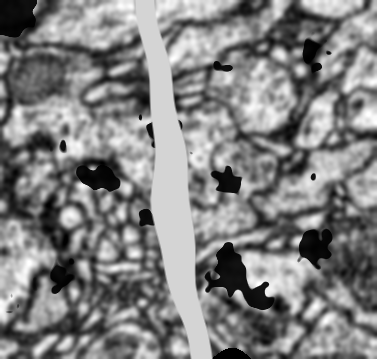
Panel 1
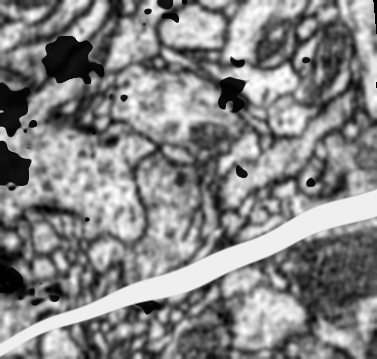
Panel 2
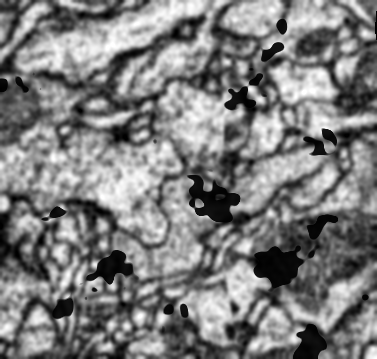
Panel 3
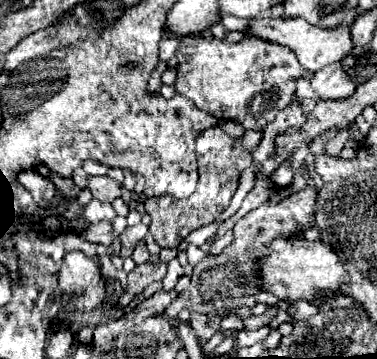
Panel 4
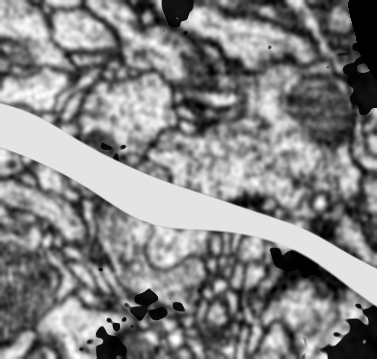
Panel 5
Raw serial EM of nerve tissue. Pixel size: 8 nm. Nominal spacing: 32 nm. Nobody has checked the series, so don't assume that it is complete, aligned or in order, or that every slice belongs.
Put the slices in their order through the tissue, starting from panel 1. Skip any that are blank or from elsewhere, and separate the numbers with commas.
1, 3, 5, 2, 4

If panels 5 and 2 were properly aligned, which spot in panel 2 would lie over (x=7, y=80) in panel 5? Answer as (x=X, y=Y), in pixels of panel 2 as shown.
(x=287, y=67)

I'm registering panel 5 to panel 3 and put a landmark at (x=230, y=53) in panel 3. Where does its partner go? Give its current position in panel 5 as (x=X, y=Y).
(x=99, y=66)

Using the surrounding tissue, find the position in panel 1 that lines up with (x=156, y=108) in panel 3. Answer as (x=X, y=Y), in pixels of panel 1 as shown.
(x=212, y=75)

